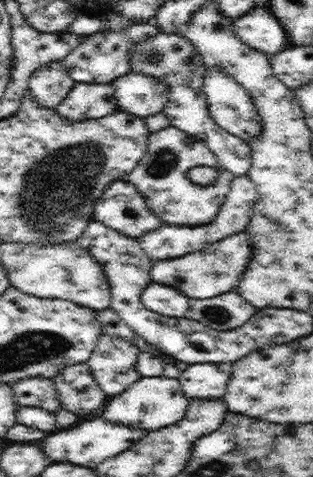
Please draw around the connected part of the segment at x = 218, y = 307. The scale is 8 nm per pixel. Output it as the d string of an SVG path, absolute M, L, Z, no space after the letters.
M235 291L213 299L194 299L191 317L210 328L233 332L253 319L257 311L258 308Z

